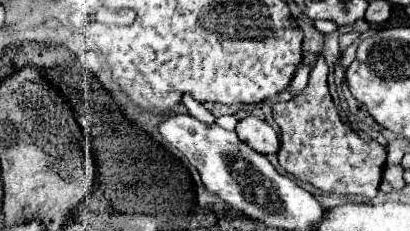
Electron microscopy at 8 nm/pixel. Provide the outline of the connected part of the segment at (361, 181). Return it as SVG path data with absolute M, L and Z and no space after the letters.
M317 58L309 84L299 96L291 102L279 102L273 106L273 120L281 128L281 150L277 158L279 166L287 174L309 182L323 192L357 194L367 200L377 196L387 162L387 150L375 140L365 142L345 122L341 122L329 94L327 64L323 58Z

